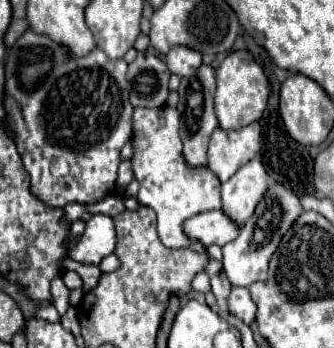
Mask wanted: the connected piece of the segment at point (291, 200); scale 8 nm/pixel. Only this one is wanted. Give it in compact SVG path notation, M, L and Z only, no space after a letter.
M272 184L268 188L264 198L256 206L252 218L242 226L240 236L222 248L224 272L226 272L228 280L232 282L232 286L250 286L250 284L266 278L268 262L270 262L274 250L278 248L280 238L286 234L286 230L292 226L292 222L300 216L300 212L302 212L300 200L292 190L288 190L280 184Z

